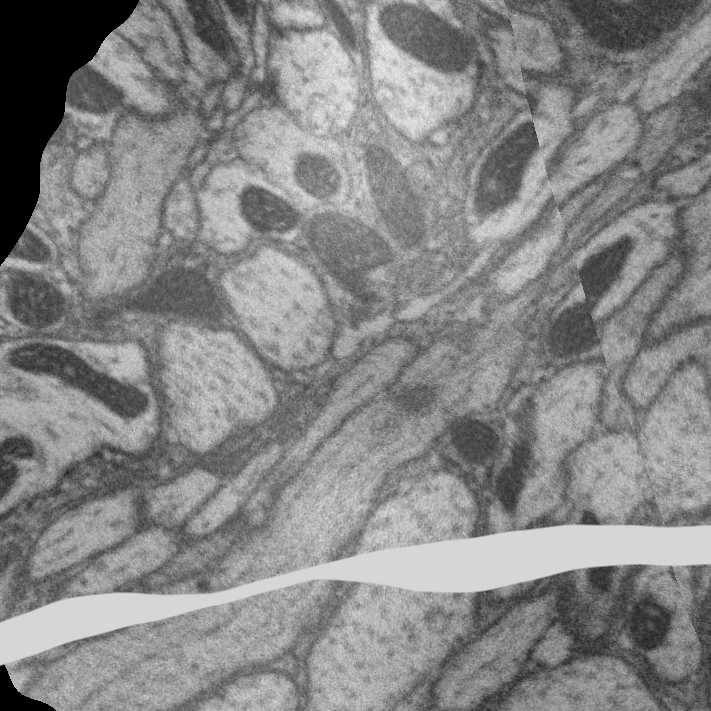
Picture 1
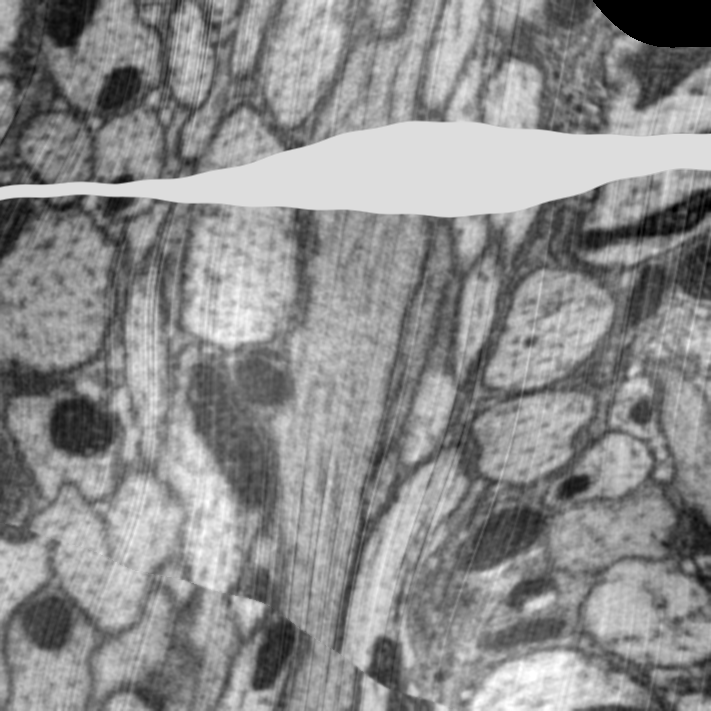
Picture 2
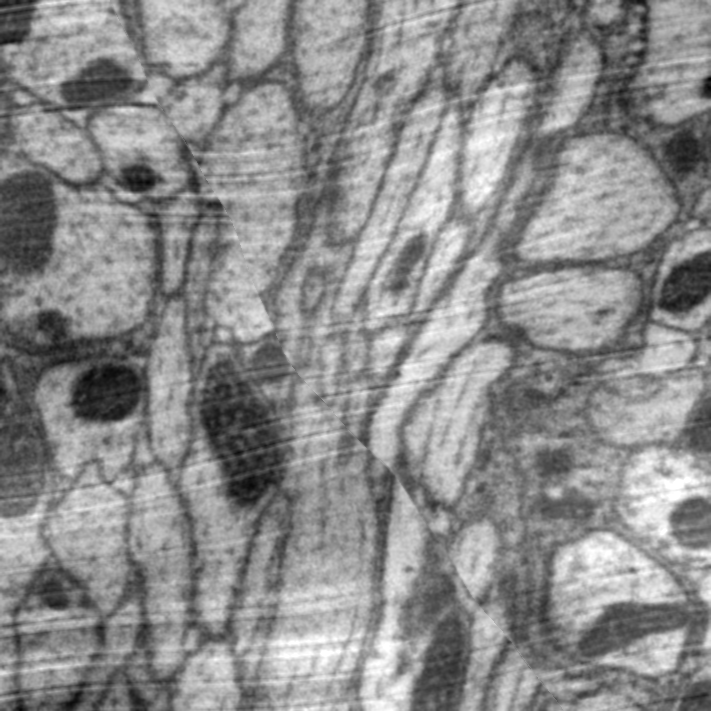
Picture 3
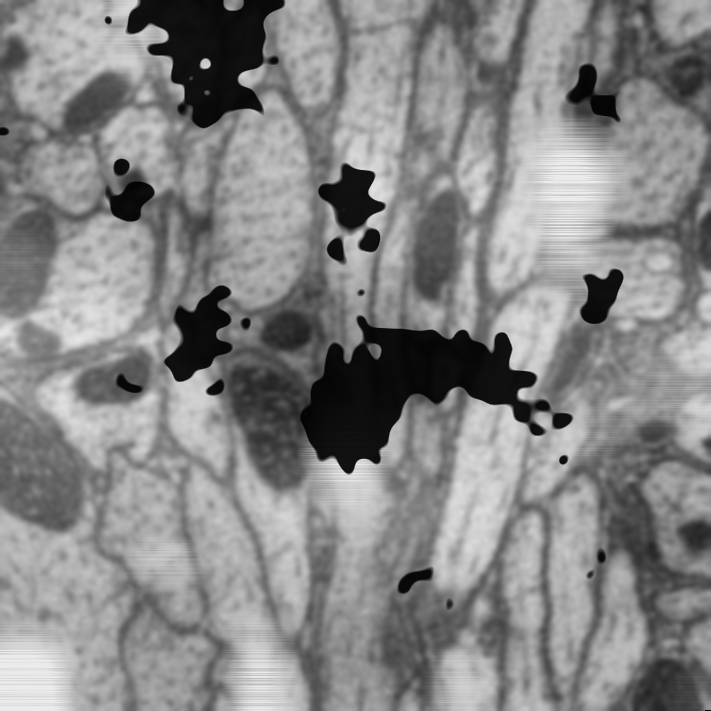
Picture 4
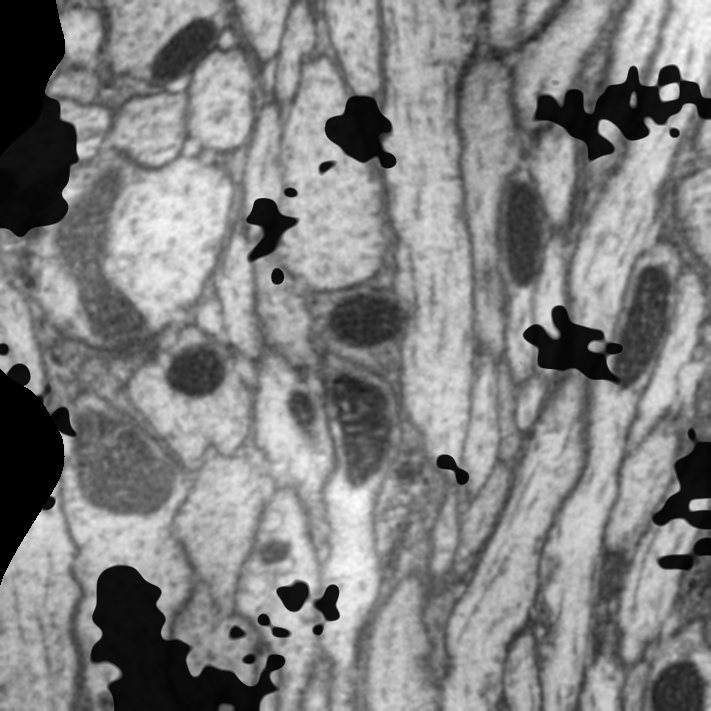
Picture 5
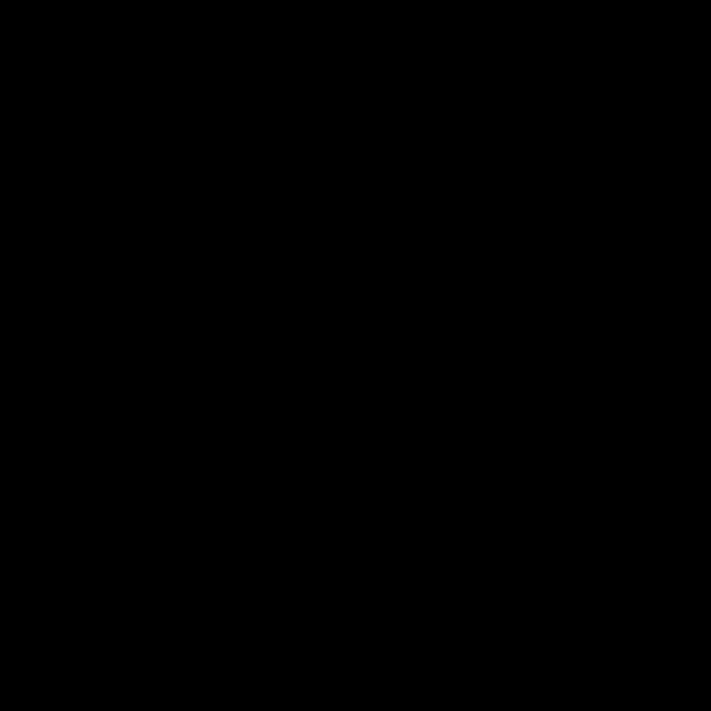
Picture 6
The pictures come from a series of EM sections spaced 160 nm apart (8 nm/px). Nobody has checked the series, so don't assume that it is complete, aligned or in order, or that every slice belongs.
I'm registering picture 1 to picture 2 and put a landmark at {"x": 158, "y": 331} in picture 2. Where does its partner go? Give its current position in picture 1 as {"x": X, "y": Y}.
{"x": 519, "y": 614}

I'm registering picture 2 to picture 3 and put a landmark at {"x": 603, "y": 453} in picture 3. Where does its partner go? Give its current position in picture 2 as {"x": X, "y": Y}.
{"x": 586, "y": 569}

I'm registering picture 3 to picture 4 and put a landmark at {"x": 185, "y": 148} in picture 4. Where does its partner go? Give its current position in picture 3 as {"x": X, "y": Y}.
{"x": 193, "y": 171}

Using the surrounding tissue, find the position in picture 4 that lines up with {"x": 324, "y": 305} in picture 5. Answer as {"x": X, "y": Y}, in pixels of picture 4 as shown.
{"x": 246, "y": 334}

